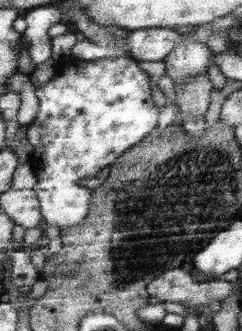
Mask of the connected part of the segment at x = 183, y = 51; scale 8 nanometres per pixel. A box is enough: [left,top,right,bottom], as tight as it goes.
[164,38,212,85]

